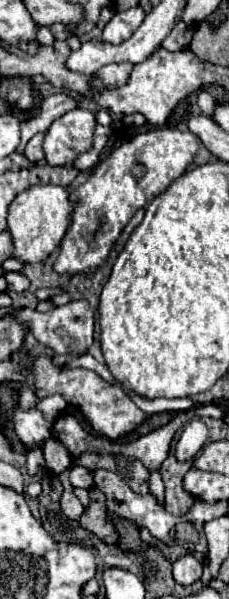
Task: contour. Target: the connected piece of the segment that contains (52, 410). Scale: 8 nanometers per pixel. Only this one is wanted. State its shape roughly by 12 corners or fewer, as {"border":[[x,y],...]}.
{"border":[[59,393],[39,401],[43,417],[49,423],[67,407]]}

